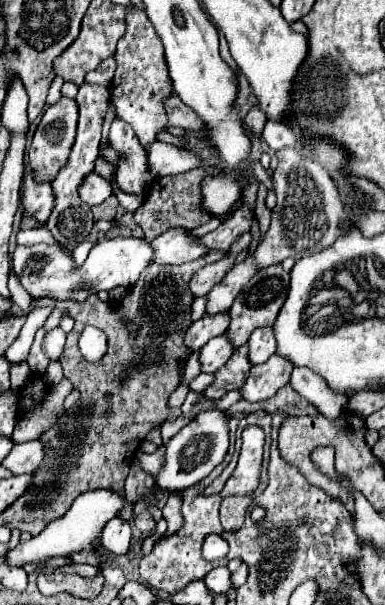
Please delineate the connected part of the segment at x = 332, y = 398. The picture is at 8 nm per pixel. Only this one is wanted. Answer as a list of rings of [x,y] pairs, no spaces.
[[[296,367],[292,371],[290,385],[304,399],[308,399],[320,413],[324,413],[330,419],[338,417],[348,403],[346,395],[338,395],[338,393],[330,391],[330,387],[324,383],[324,379],[320,379],[314,371],[310,371],[306,367]]]

